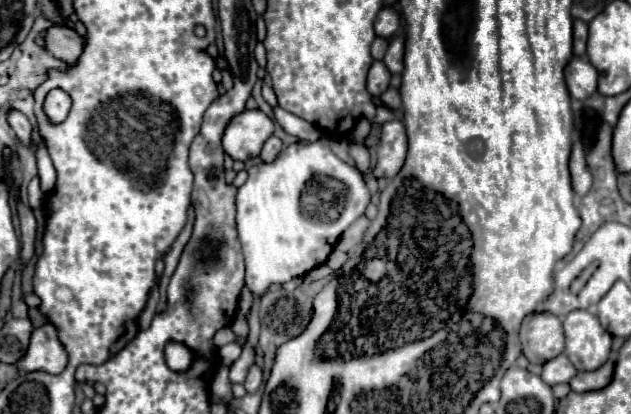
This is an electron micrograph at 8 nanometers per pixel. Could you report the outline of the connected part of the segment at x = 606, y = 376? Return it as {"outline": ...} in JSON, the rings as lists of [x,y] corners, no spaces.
{"outline":[[[610,358],[604,366],[600,366],[600,370],[594,372],[584,372],[584,374],[576,374],[570,380],[570,388],[574,392],[590,392],[590,390],[602,390],[604,386],[610,384],[614,376],[614,358]]]}

